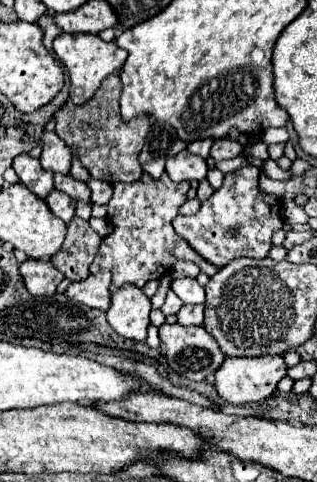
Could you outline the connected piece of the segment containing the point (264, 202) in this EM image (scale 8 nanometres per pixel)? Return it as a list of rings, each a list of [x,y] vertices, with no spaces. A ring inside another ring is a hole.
[[[245,165],[235,173],[227,173],[223,185],[201,203],[201,209],[195,215],[177,215],[173,219],[173,227],[203,259],[223,267],[237,257],[267,257],[273,247],[271,235],[283,227],[283,217],[279,199],[275,195],[265,195],[259,189],[259,169]],[[231,229],[237,229],[237,233],[231,233]]]

